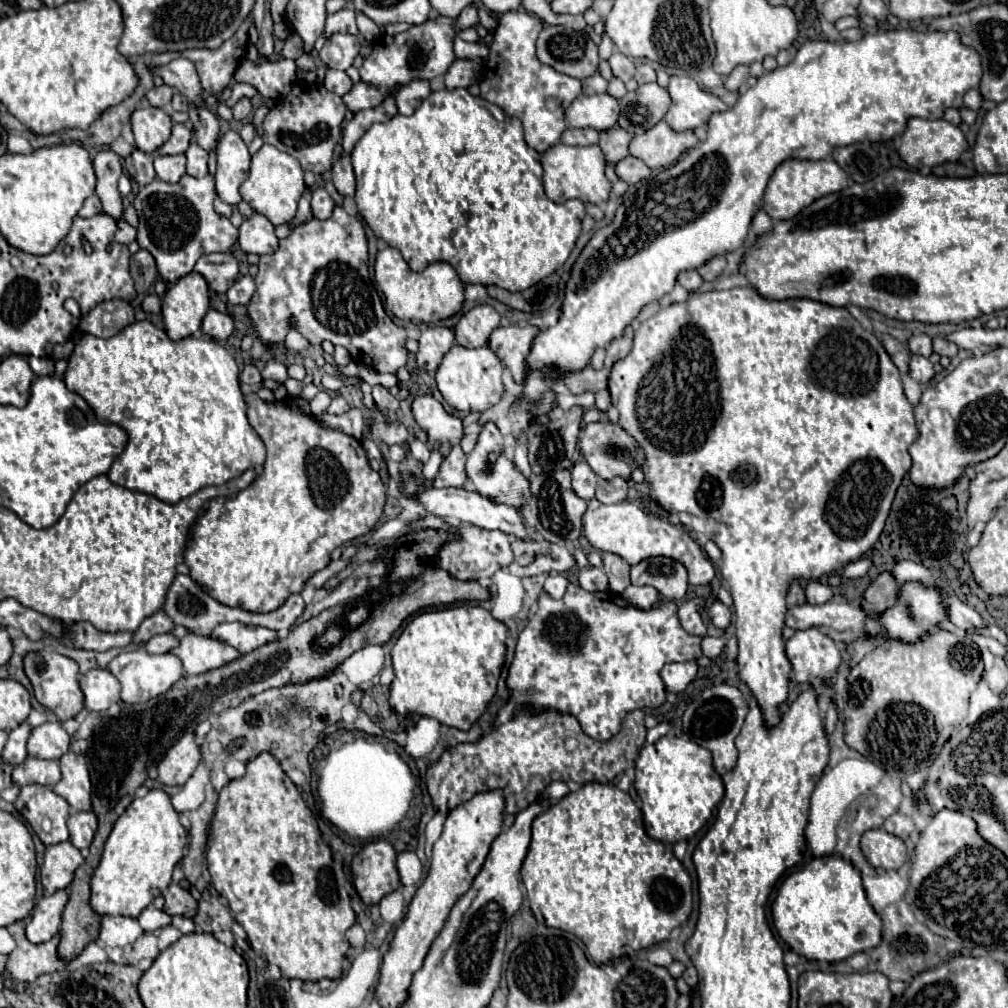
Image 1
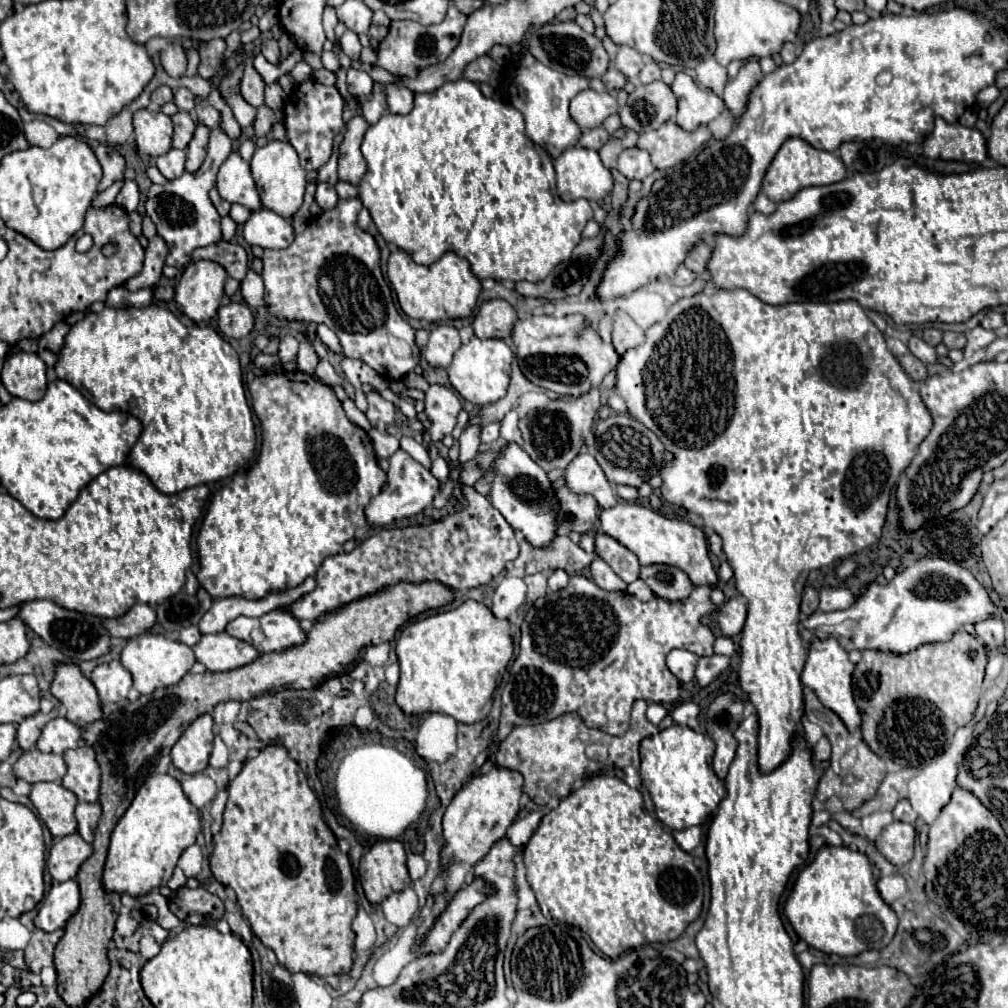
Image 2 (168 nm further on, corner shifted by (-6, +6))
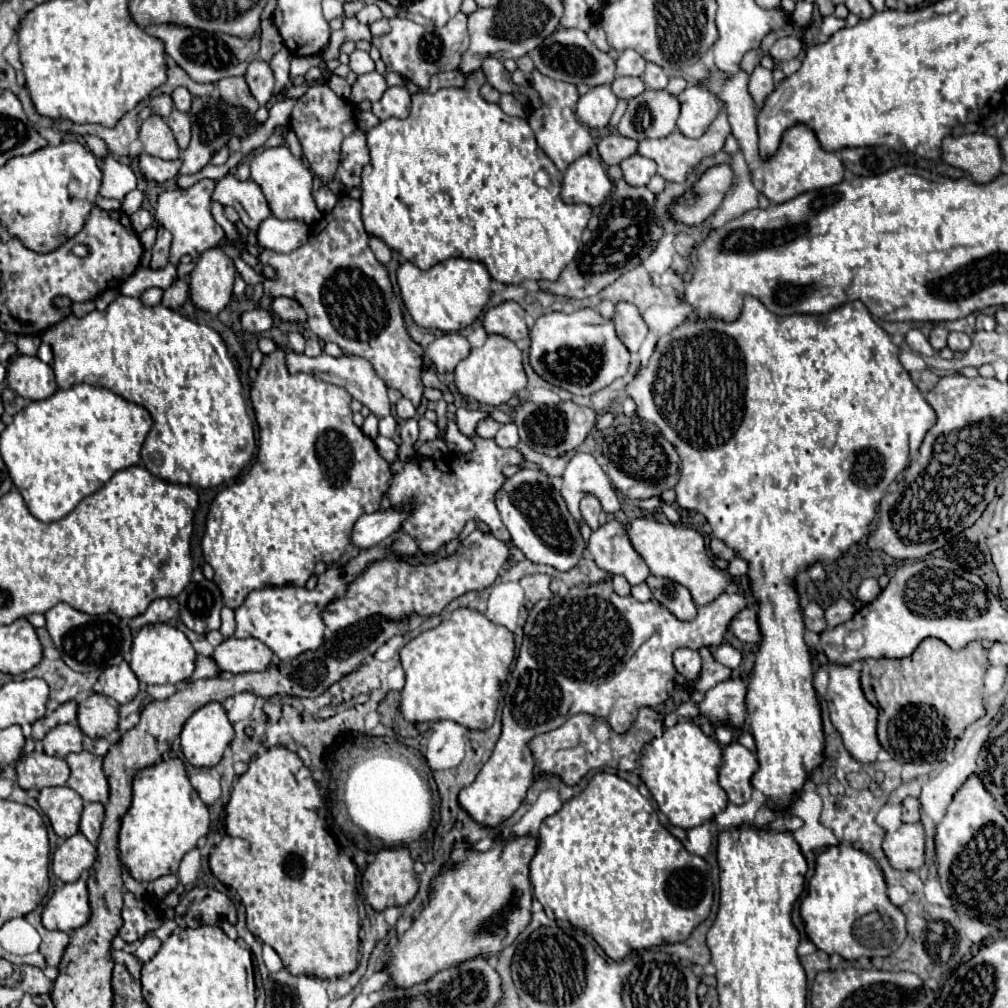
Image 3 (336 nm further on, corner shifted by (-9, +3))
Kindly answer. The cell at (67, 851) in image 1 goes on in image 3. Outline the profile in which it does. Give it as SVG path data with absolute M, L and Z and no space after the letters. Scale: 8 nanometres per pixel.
M76 833L68 837L62 845L58 845L52 857L52 871L64 883L74 883L80 875L92 867L96 859L96 847L84 839L84 835Z

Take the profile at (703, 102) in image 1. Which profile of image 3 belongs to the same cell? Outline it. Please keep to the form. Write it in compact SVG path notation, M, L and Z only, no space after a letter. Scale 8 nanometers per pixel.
M688 85L678 95L678 101L682 105L678 129L686 137L700 137L716 119L720 109L718 97L710 93L704 85Z

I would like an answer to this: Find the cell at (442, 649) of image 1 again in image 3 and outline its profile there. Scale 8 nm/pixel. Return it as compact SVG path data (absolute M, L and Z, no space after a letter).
M456 609L438 627L422 631L402 649L406 685L400 709L408 721L450 719L466 729L488 729L494 723L500 683L514 661L514 635L476 609Z

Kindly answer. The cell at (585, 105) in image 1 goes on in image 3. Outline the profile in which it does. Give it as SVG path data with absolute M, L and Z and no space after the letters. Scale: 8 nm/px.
M600 85L590 89L578 99L576 117L592 129L604 129L610 123L610 117L616 109L616 95L612 95L608 85Z

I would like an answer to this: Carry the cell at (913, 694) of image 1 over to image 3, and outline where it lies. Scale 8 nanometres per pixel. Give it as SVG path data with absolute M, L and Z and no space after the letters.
M928 637L906 659L864 659L862 661L862 691L876 699L878 707L878 741L888 755L898 763L934 763L942 761L954 749L964 729L984 717L984 673L988 669L988 651L972 641L964 649L954 651L944 641Z

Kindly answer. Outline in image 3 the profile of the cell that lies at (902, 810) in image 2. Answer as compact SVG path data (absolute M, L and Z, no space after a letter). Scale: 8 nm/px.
M906 797L902 803L902 821L904 823L918 823L920 821L920 803L914 797Z

